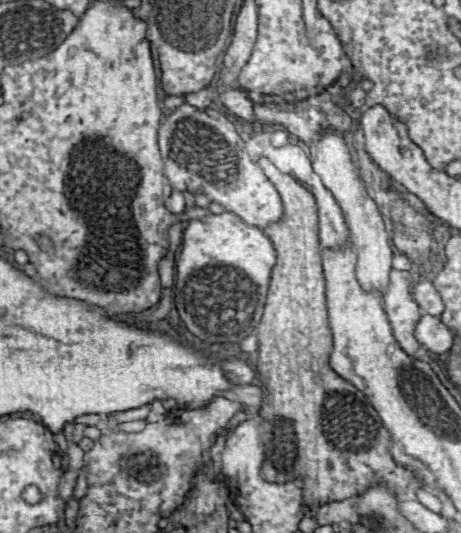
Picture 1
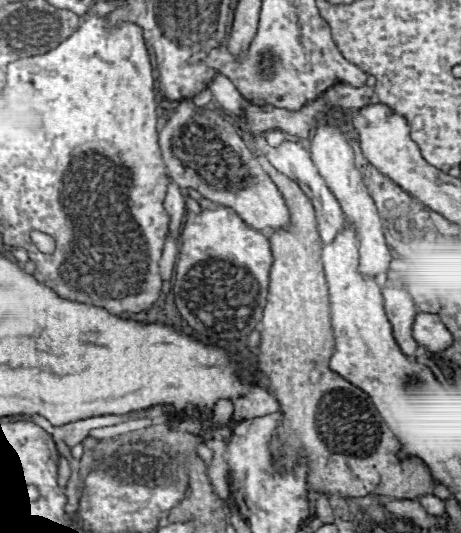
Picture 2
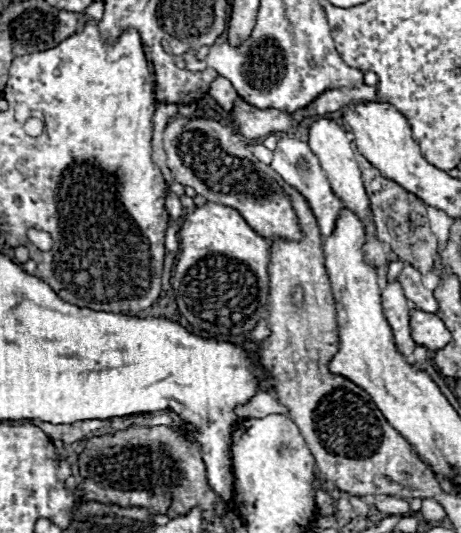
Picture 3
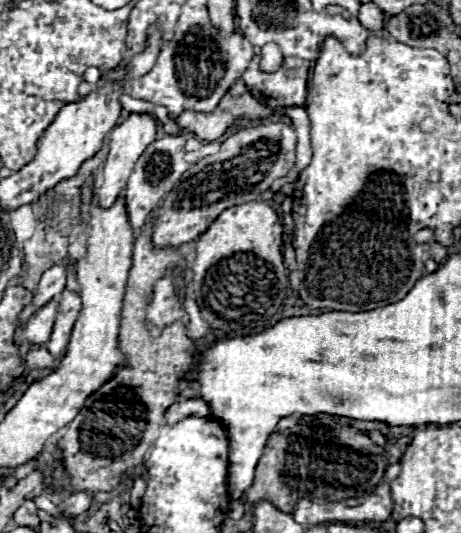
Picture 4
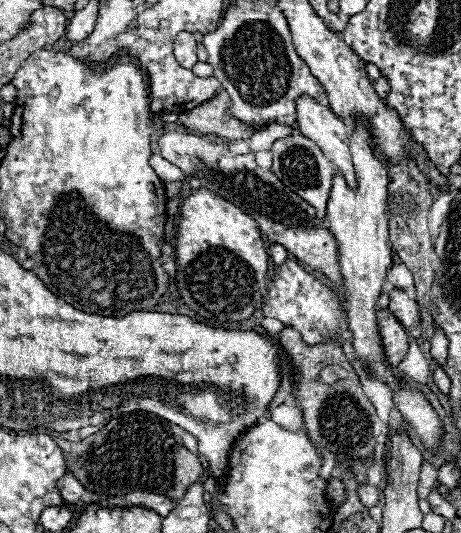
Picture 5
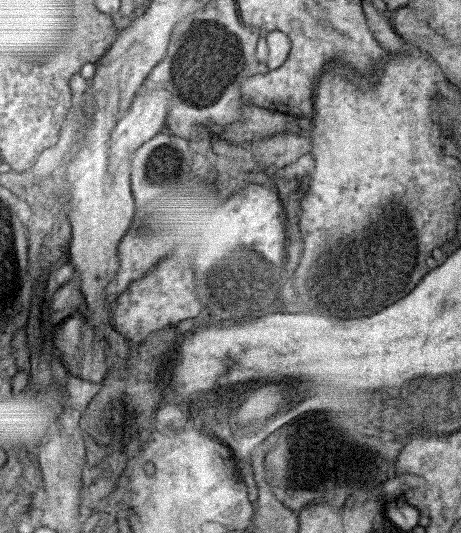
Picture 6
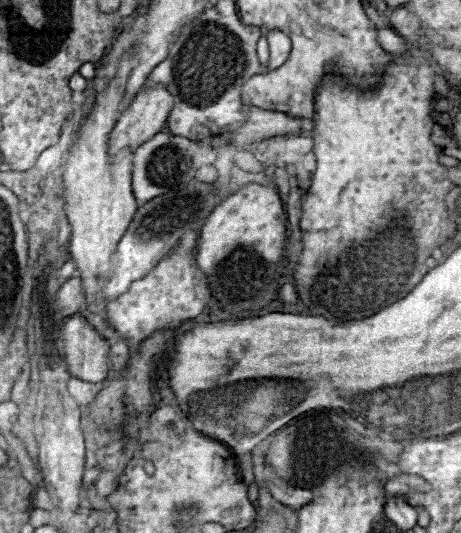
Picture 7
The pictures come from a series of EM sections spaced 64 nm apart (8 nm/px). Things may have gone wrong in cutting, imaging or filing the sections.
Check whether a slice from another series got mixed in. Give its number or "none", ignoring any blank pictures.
none

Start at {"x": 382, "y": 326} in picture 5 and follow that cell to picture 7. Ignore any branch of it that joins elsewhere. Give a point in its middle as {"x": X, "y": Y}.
{"x": 87, "y": 354}

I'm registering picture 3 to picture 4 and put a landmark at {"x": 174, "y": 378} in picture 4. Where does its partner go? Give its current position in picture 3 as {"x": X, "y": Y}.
{"x": 286, "y": 378}

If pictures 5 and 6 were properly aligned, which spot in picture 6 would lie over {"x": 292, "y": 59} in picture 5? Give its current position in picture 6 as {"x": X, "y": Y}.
{"x": 168, "y": 59}

